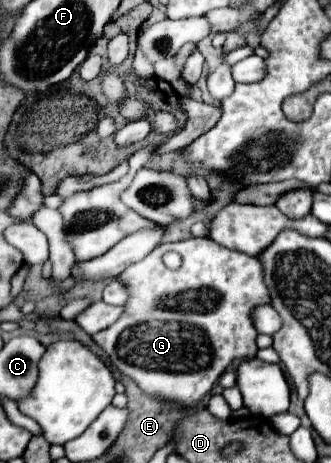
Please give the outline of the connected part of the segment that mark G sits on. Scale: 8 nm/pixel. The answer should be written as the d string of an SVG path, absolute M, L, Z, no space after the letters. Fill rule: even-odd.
M189 238L157 246L149 256L129 266L119 280L129 290L123 312L113 326L97 332L93 340L111 356L113 364L133 378L153 400L169 402L179 408L193 408L207 392L211 392L215 380L229 364L255 358L257 330L251 324L251 310L257 304L269 304L269 290L263 282L263 270L257 258L229 250L207 238ZM169 250L181 254L183 264L179 270L169 270L163 264L161 256Z

